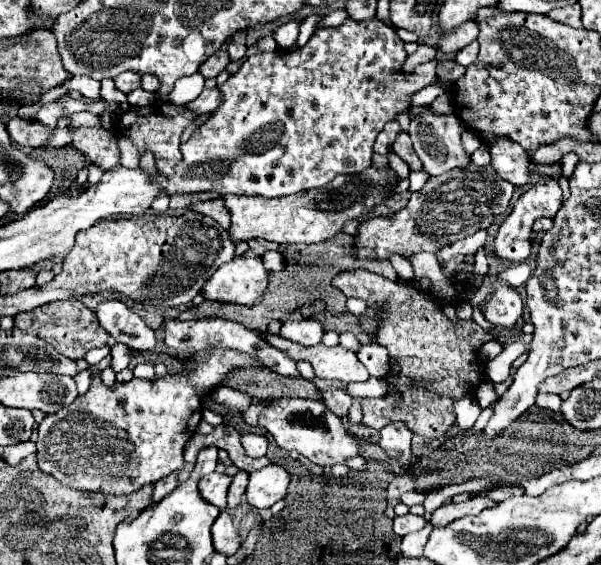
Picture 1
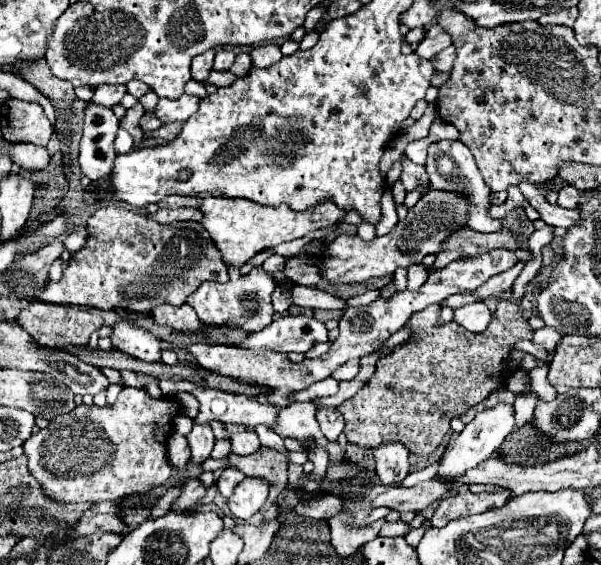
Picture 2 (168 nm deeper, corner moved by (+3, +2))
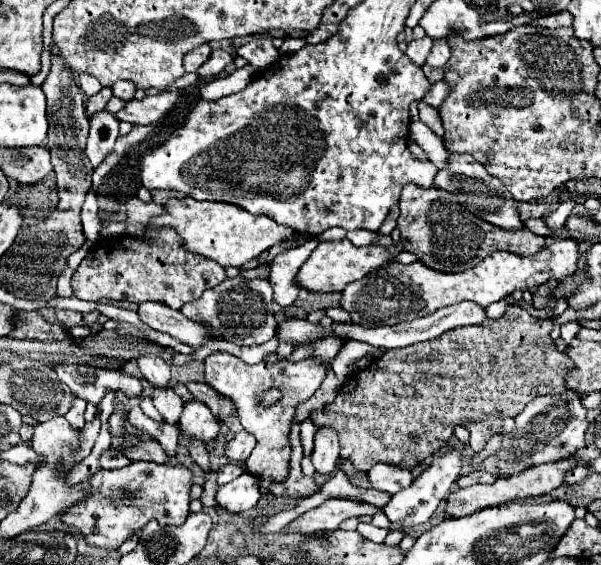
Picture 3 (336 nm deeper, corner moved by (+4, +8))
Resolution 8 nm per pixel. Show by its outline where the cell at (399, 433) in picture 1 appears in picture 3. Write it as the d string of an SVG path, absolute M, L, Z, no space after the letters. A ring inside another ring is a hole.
M377 463L373 465L373 469L369 471L369 481L373 489L379 491L387 491L387 493L397 493L403 487L411 485L413 475L409 469L405 467L397 467L397 465L385 465L385 463Z

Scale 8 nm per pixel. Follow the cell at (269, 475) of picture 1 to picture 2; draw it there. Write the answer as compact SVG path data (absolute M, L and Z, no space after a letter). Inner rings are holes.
M246 477L228 497L228 507L234 517L248 521L256 511L264 507L266 499L268 499L268 481Z

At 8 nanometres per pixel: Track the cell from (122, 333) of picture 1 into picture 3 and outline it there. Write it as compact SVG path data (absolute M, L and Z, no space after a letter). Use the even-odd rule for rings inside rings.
M141 353L137 357L137 365L139 365L139 371L143 373L143 377L157 385L157 387L167 387L169 379L171 379L171 373L169 373L169 365L155 353Z

